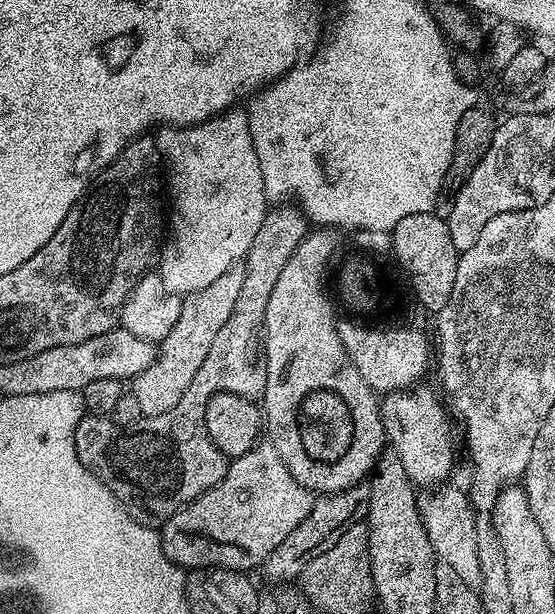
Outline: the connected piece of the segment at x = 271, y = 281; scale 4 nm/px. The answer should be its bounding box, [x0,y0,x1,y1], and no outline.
[74,206,308,525]

